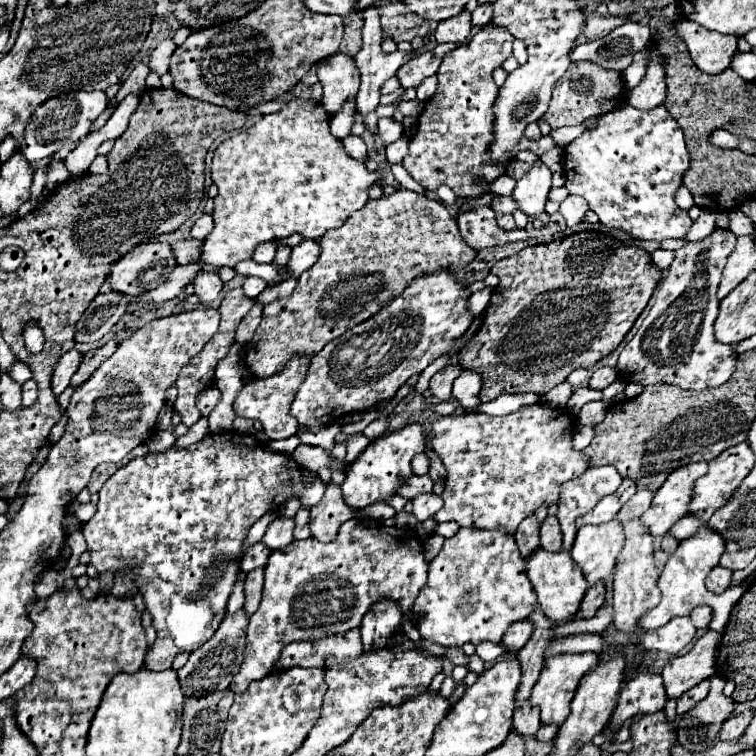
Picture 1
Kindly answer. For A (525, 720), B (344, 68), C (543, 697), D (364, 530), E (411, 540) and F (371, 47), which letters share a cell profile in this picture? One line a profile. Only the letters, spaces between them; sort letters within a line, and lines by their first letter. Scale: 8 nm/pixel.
A
B
C
D E
F

